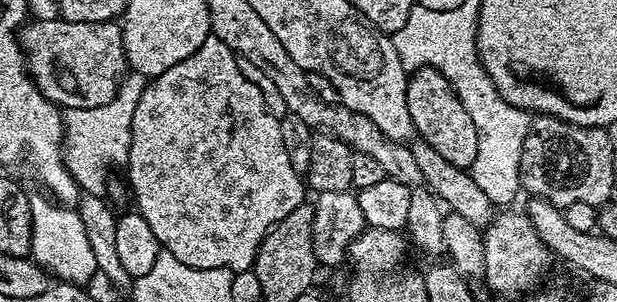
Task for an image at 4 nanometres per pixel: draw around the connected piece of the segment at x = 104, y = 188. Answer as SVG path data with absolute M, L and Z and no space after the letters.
M129 72L120 82L118 91L110 103L89 109L69 109L63 114L64 144L62 157L73 182L81 185L85 194L103 198L109 192L108 161L127 162L128 148L132 142L134 107L142 99L148 79L140 73Z

